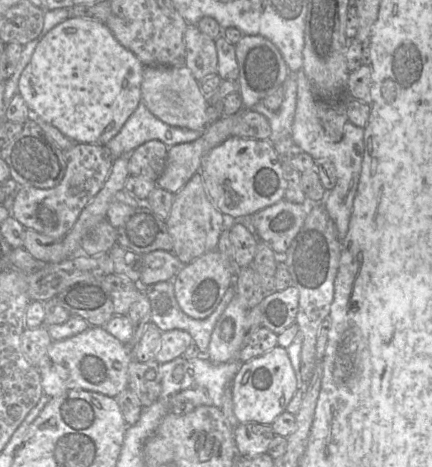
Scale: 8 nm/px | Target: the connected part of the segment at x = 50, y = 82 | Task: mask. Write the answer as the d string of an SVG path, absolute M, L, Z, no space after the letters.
M69 17L52 28L36 46L21 73L18 93L30 112L58 128L76 143L105 145L122 128L141 102L144 65L114 37L105 23Z

